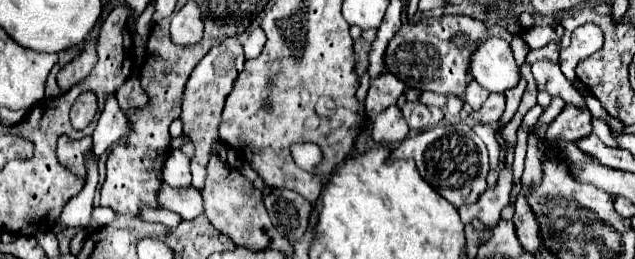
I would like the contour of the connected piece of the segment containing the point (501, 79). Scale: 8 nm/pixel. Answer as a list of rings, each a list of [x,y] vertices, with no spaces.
[[[488,38],[472,54],[472,78],[490,92],[506,92],[520,82],[520,68],[514,60],[512,48],[502,38]]]

